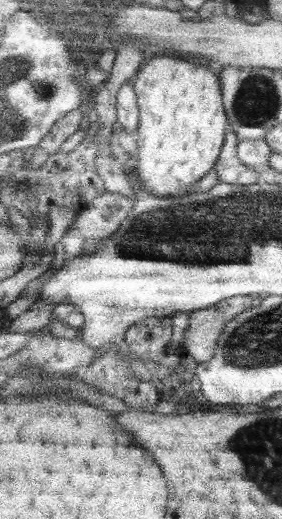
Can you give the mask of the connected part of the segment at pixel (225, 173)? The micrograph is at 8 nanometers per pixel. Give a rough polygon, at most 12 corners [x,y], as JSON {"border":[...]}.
{"border":[[235,129],[220,155],[216,171],[220,183],[255,185],[265,178],[239,158]]}

